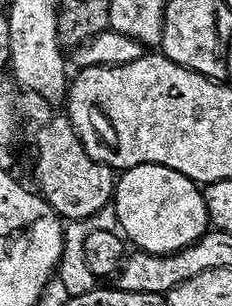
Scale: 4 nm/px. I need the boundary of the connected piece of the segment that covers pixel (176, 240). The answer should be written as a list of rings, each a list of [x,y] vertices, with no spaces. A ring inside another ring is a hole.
[[[157,164],[122,171],[115,184],[113,210],[114,206],[122,237],[144,254],[176,254],[209,229],[202,189],[189,176]]]

